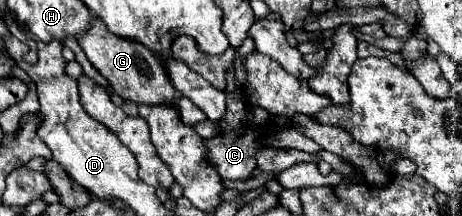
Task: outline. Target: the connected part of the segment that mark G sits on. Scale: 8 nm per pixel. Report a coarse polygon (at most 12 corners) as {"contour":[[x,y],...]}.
{"contour":[[99,17],[77,37],[117,95],[173,103],[163,65]]}

